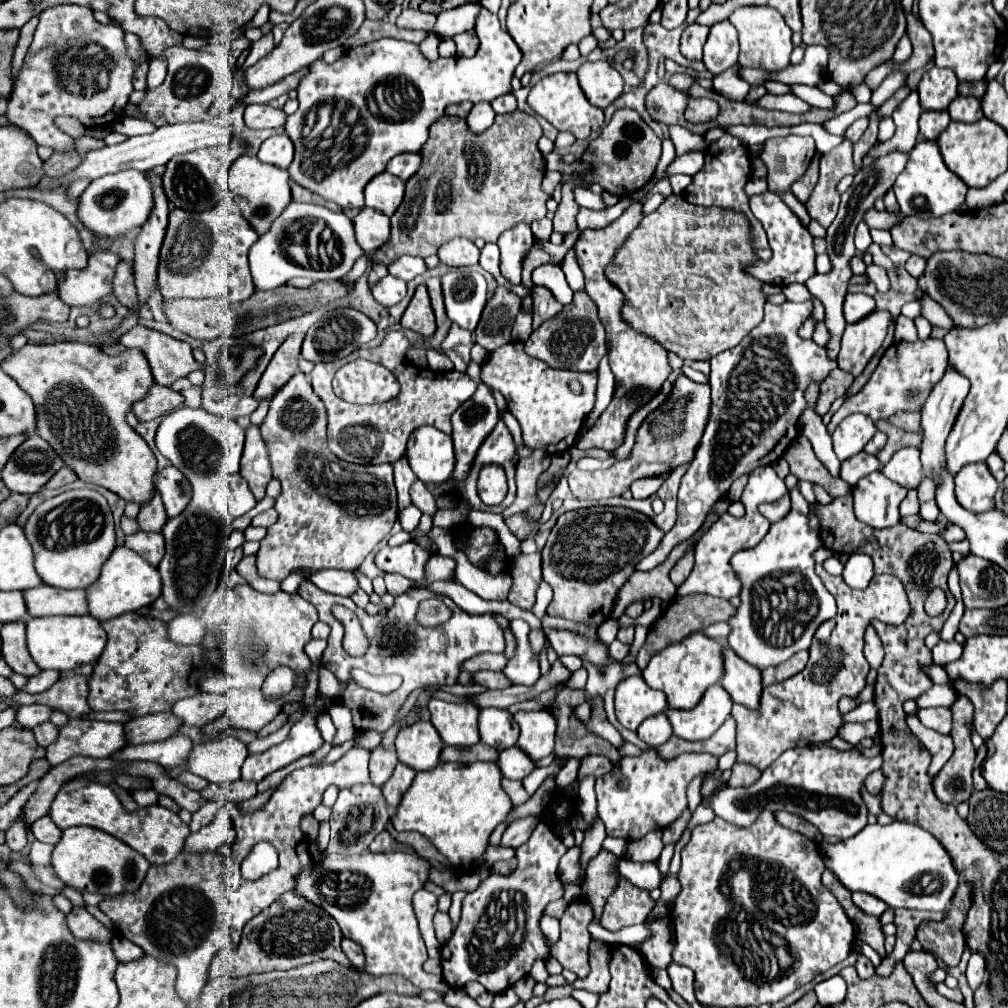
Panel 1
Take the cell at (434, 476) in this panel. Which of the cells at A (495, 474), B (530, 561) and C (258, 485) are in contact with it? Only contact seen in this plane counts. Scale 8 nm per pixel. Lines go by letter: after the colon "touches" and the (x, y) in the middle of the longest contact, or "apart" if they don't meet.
A: apart
B: apart
C: apart

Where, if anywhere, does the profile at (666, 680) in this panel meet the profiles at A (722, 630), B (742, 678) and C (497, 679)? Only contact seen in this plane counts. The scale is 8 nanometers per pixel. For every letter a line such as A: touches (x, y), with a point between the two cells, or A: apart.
A: touches (710, 637)
B: touches (722, 663)
C: apart

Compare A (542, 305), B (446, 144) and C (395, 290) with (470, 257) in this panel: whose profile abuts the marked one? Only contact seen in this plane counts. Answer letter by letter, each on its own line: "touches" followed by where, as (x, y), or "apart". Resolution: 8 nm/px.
A: apart
B: touches (453, 239)
C: apart

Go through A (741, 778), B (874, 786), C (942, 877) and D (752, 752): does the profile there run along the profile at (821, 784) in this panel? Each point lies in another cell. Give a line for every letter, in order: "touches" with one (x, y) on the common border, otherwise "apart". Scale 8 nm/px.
A: touches (747, 785)
B: touches (868, 775)
C: touches (854, 834)
D: touches (782, 753)

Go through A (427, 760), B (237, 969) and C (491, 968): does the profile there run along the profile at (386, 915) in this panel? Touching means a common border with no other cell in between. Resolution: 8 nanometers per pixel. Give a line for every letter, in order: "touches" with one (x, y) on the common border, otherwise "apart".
A: apart
B: touches (319, 907)
C: touches (445, 980)

